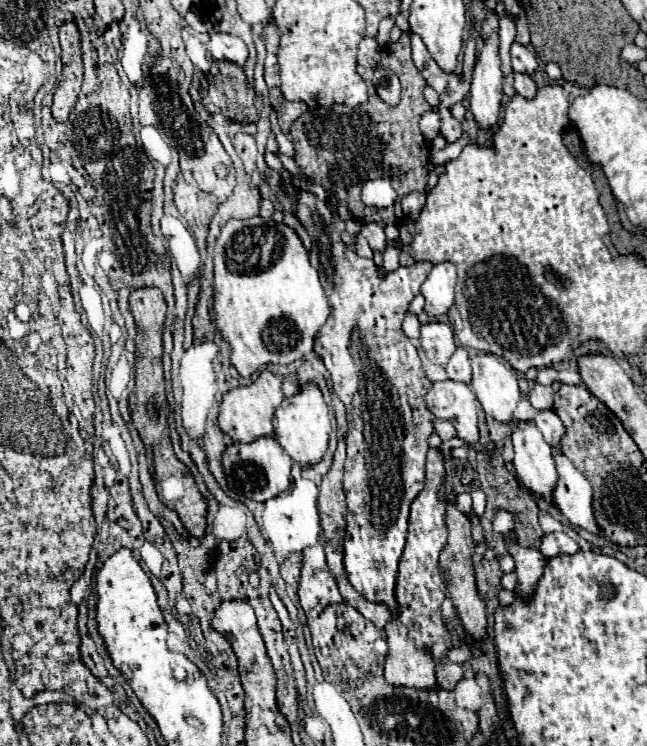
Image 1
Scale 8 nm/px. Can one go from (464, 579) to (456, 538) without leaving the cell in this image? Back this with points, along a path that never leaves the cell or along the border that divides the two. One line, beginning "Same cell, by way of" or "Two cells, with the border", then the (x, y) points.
Same cell, by way of (462, 557)

